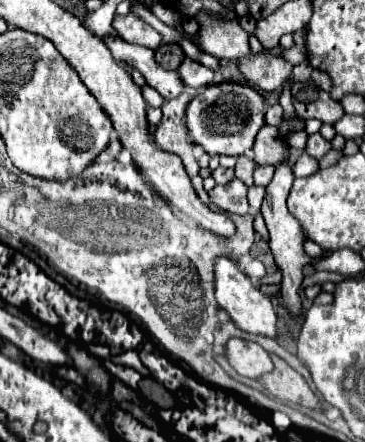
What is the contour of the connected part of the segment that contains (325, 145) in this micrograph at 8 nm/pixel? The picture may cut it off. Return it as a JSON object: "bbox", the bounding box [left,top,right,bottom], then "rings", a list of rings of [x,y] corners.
{"bbox":[305,133,331,159],"rings":[[[313,133],[307,137],[307,145],[305,145],[305,153],[309,153],[313,159],[321,159],[327,151],[331,149],[331,143],[325,141],[319,133]]]}

